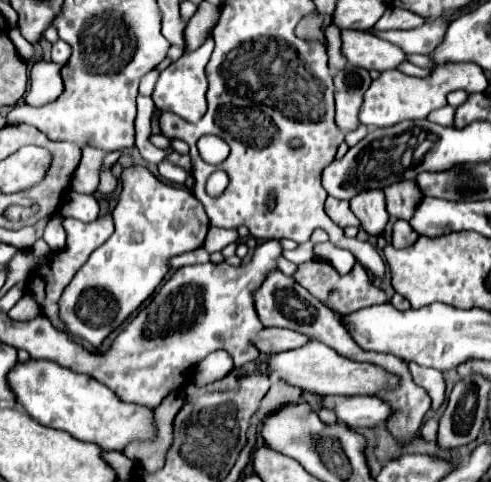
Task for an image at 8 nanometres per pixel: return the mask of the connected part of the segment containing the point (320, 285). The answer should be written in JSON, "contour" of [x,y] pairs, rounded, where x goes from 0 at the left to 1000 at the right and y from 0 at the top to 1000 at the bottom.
{"contour":[[[629,539],[629,544],[617,544],[605,552],[605,564],[597,568],[597,577],[605,589],[625,598],[646,622],[654,622],[670,643],[678,643],[686,651],[715,651],[715,647],[727,647],[735,639],[788,627],[784,606],[756,585],[747,560],[731,544],[723,544],[719,560],[711,568],[690,568],[670,544]]]}

